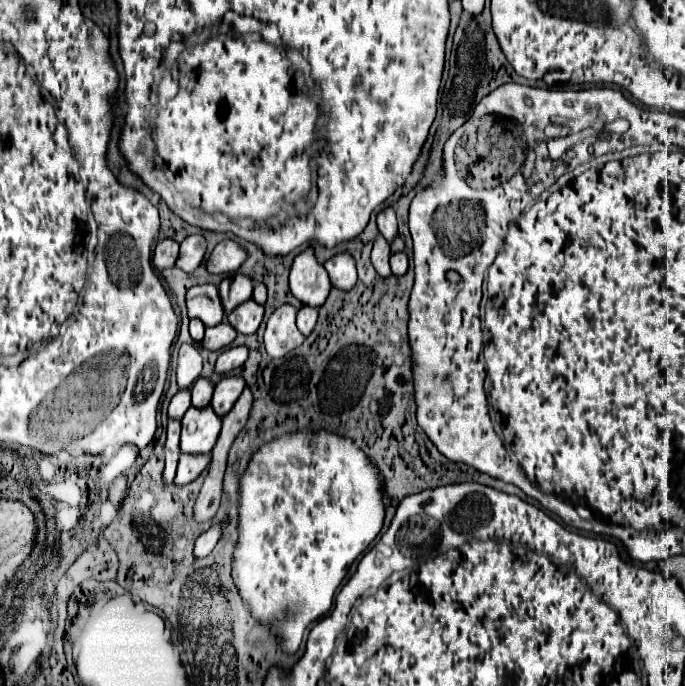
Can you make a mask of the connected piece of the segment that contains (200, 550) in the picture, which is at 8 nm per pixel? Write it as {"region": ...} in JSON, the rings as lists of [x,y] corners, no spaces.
{"region":[[[214,525],[212,529],[208,529],[206,533],[202,533],[196,543],[194,543],[194,559],[200,559],[200,557],[206,557],[214,545],[218,543],[220,539],[220,533],[222,533],[222,525]]]}

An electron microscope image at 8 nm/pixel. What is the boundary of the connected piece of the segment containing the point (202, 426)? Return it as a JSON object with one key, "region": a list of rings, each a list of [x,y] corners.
{"region":[[[190,407],[182,417],[182,433],[180,433],[180,453],[186,455],[200,455],[210,453],[216,435],[220,433],[222,419],[212,415],[212,407],[196,409]]]}

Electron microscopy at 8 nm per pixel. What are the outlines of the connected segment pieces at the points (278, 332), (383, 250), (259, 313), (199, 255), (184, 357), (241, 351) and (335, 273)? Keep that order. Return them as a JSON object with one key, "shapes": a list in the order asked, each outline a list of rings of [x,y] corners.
{"shapes":[[[[292,305],[278,307],[266,325],[264,333],[264,347],[266,353],[274,359],[284,357],[288,351],[300,347],[304,343],[304,335],[296,331],[296,309]]],[[[378,235],[376,243],[374,243],[374,249],[372,249],[372,265],[374,265],[376,273],[384,279],[392,275],[388,259],[390,259],[390,243],[382,235]]],[[[248,299],[246,303],[242,303],[240,307],[236,307],[236,311],[232,311],[228,315],[228,323],[242,335],[252,335],[256,333],[256,329],[260,327],[264,317],[264,307],[258,305],[256,301]]],[[[190,235],[180,243],[180,255],[176,259],[176,267],[186,273],[192,273],[204,259],[206,241],[202,235]]],[[[182,345],[178,351],[178,367],[176,367],[176,381],[178,387],[190,387],[202,371],[202,357],[196,345]]],[[[246,347],[226,349],[226,351],[218,357],[218,361],[216,361],[216,365],[214,365],[214,371],[224,375],[224,373],[228,373],[228,371],[232,371],[232,369],[238,369],[246,359],[248,359],[248,349],[246,349]]],[[[340,253],[324,263],[324,269],[328,271],[332,287],[340,291],[350,291],[356,285],[356,265],[352,255]]]]}

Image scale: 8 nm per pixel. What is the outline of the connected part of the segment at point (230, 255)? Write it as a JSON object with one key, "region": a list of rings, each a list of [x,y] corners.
{"region":[[[226,239],[214,247],[206,261],[206,271],[214,275],[234,275],[240,269],[240,263],[244,263],[246,251],[234,243],[232,239]]]}

